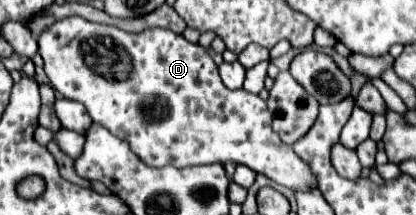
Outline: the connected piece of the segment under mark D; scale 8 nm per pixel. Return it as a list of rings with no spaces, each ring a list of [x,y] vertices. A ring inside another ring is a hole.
[[[72,16],[58,20],[42,32],[38,46],[38,52],[44,58],[44,70],[54,90],[64,98],[84,104],[90,118],[114,132],[120,140],[126,140],[130,150],[138,154],[144,164],[188,168],[198,164],[234,162],[244,164],[292,190],[310,190],[316,186],[310,168],[294,154],[292,146],[282,144],[280,136],[272,130],[272,116],[266,102],[258,94],[246,92],[244,88],[226,88],[208,50],[200,44],[188,42],[182,34],[166,28],[126,32]]]

